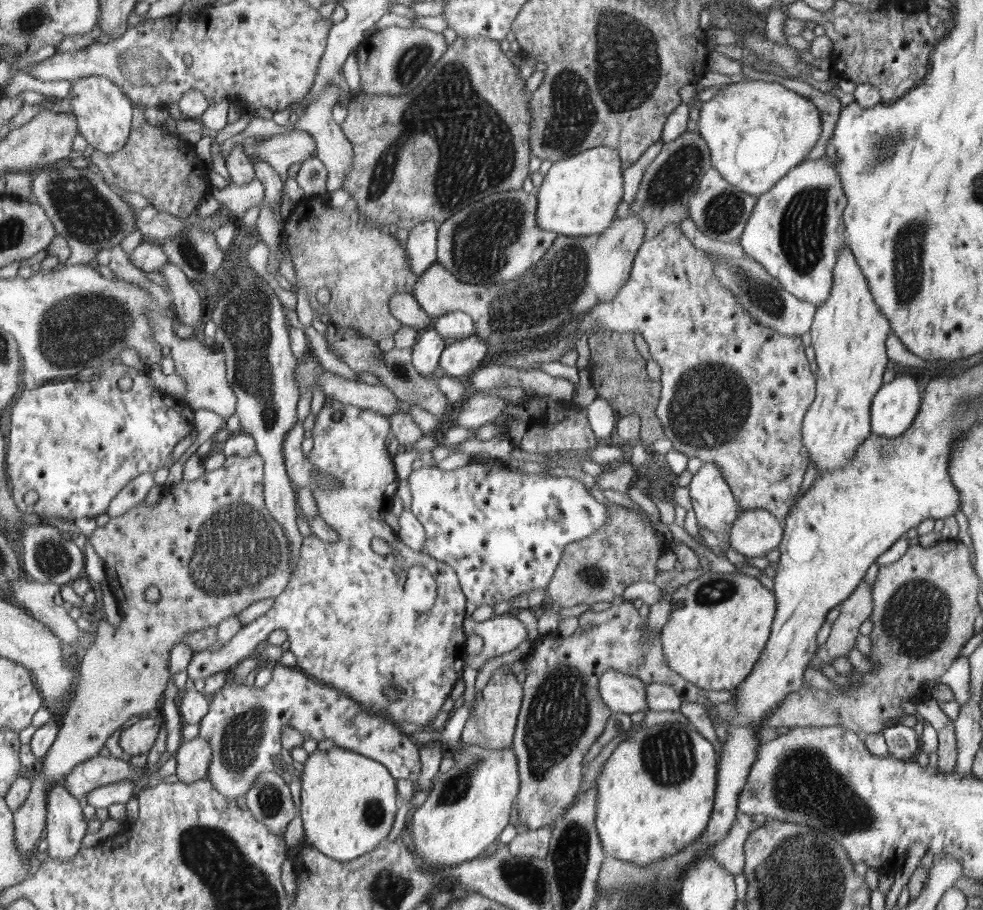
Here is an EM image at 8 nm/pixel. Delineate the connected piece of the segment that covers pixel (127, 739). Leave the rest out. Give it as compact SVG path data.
M145 717L120 734L120 747L130 757L146 755L155 747L156 732L162 731L162 720Z

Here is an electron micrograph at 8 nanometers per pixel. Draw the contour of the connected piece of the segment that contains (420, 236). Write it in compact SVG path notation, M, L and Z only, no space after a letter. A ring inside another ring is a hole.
M434 220L416 224L409 231L405 252L416 277L420 277L430 266L437 263L437 230Z

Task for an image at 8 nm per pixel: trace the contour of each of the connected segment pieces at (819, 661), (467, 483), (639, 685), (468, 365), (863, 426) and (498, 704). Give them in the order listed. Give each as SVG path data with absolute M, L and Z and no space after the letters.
M864 578L850 596L841 602L840 614L833 622L831 633L820 645L811 660L816 670L822 670L824 664L832 664L839 656L848 657L856 648L856 638L860 626L871 618L873 611L872 586Z
M485 460L484 463L470 462L467 465L455 470L441 470L439 467L423 466L414 469L408 476L408 488L412 493L411 512L414 517L423 524L426 533L426 542L422 551L426 551L428 556L432 556L436 561L444 562L454 569L454 572L460 577L460 584L463 585L464 594L469 601L474 602L476 606L488 604L493 606L497 602L507 601L515 596L520 596L530 590L542 588L547 589L548 583L554 578L556 567L559 566L563 552L570 543L577 540L586 539L596 531L604 527L606 523L606 506L596 502L596 499L586 492L586 488L576 482L576 479L566 476L542 475L542 473L520 473L506 471L506 463L502 460Z
M608 670L599 680L599 692L604 704L613 712L632 715L636 712L648 712L646 703L647 684L638 677Z
M476 334L445 346L438 365L446 376L464 378L473 372L487 354L488 344Z
M847 246L839 248L832 272L832 291L827 301L815 310L810 330L818 370L815 374L815 399L802 422L802 443L808 449L809 463L814 463L818 473L844 467L854 457L860 443L870 436L871 404L874 395L884 384L884 374L888 366L886 340L890 333L890 323L876 305L868 287L868 280L858 266L853 251Z
M497 668L486 686L479 692L479 704L468 719L462 732L462 742L466 745L479 745L484 749L510 749L515 739L515 728L518 726L522 686L505 668Z

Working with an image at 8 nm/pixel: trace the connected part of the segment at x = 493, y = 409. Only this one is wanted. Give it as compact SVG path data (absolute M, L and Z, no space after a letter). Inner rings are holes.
M481 392L468 394L463 400L462 411L458 414L458 427L478 429L486 422L500 418L504 410L506 399Z

